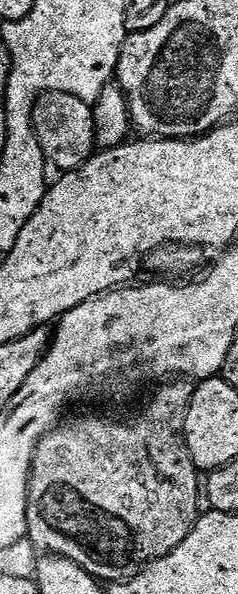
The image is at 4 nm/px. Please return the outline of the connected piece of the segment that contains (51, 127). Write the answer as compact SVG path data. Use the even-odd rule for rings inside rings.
M47 91L44 95L40 95L32 111L33 129L36 131L36 139L40 142L41 149L44 151L46 162L52 168L55 166L56 172L59 173L76 171L78 167L85 165L85 161L89 161L91 156L95 154L97 150L96 122L97 115L91 105L81 101L78 97L60 91Z

